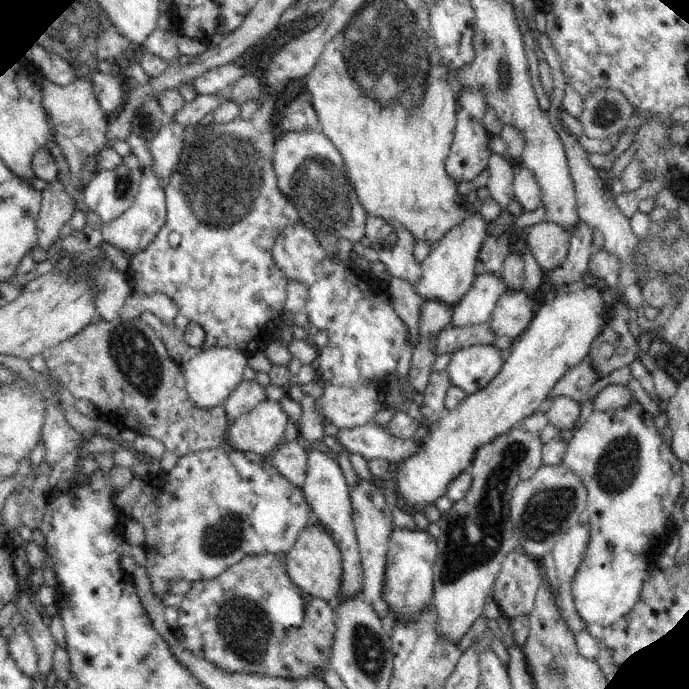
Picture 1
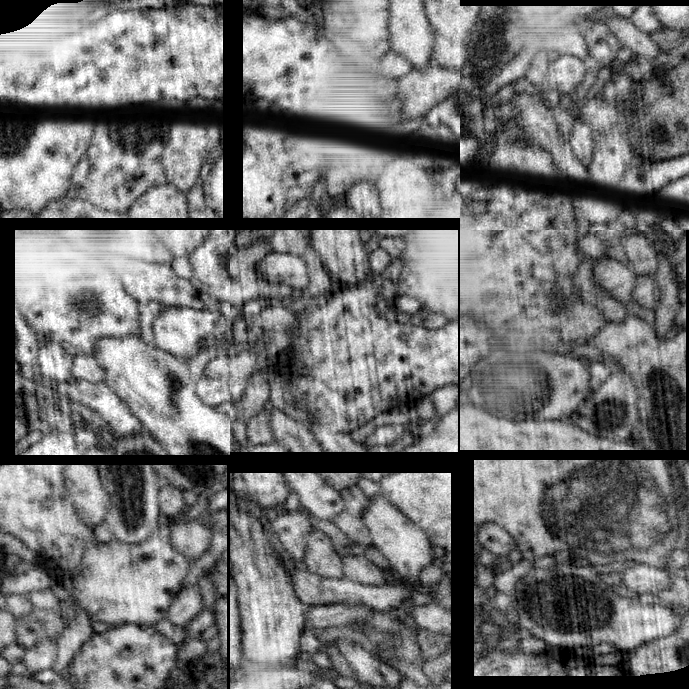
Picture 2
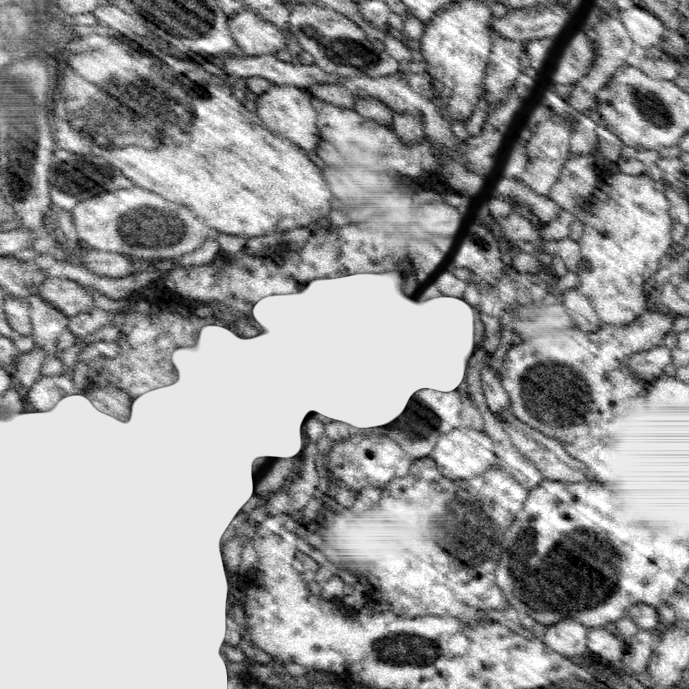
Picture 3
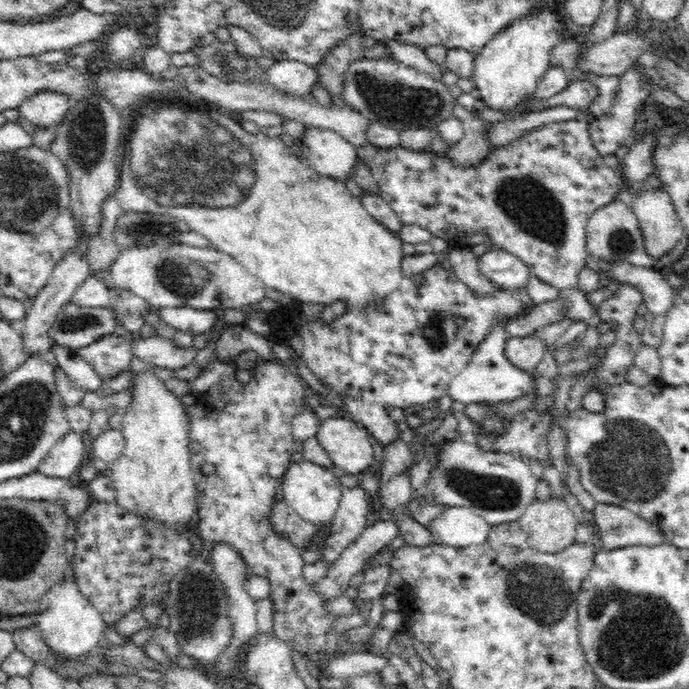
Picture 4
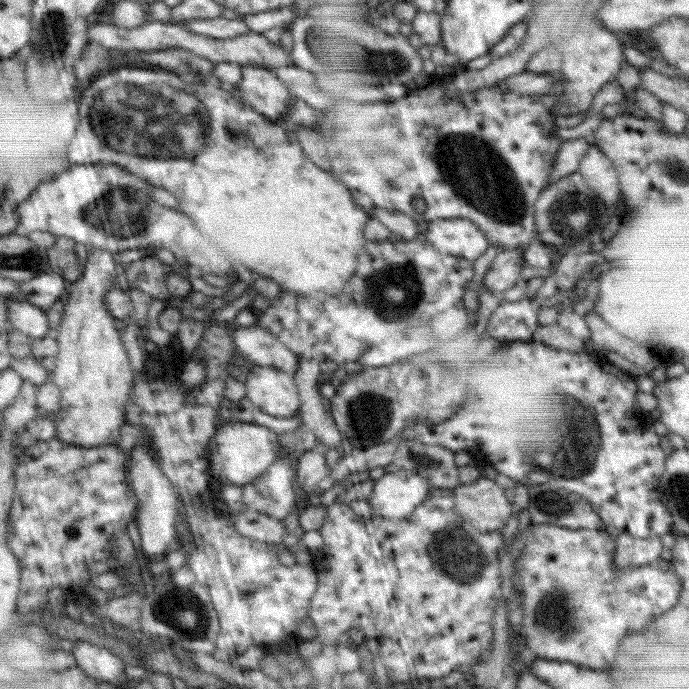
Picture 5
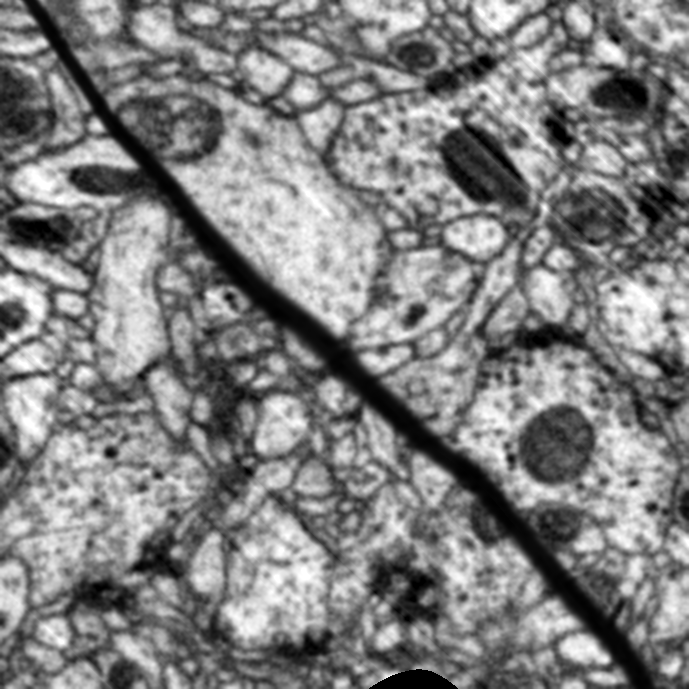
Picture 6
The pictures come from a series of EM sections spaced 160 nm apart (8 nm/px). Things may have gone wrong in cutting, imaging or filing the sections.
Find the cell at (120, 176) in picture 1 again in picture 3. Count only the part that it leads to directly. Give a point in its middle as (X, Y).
(51, 396)

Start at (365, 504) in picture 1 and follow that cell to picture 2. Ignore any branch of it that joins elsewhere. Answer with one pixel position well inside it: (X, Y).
(146, 282)

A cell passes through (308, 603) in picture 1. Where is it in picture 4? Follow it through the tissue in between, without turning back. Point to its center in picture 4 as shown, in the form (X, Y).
(502, 619)

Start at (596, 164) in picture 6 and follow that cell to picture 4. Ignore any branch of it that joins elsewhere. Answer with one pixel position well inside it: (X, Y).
(663, 229)

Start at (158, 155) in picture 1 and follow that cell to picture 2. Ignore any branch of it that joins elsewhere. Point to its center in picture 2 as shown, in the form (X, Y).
(617, 280)

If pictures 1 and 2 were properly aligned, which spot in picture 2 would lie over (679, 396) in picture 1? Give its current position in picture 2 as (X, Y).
(171, 652)

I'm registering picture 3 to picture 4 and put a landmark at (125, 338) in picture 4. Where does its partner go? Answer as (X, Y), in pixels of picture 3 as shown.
(67, 285)

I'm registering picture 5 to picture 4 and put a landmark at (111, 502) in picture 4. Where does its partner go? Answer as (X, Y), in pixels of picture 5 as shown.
(40, 441)

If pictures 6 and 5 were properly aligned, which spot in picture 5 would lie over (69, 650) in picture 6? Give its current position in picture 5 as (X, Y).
(50, 674)

